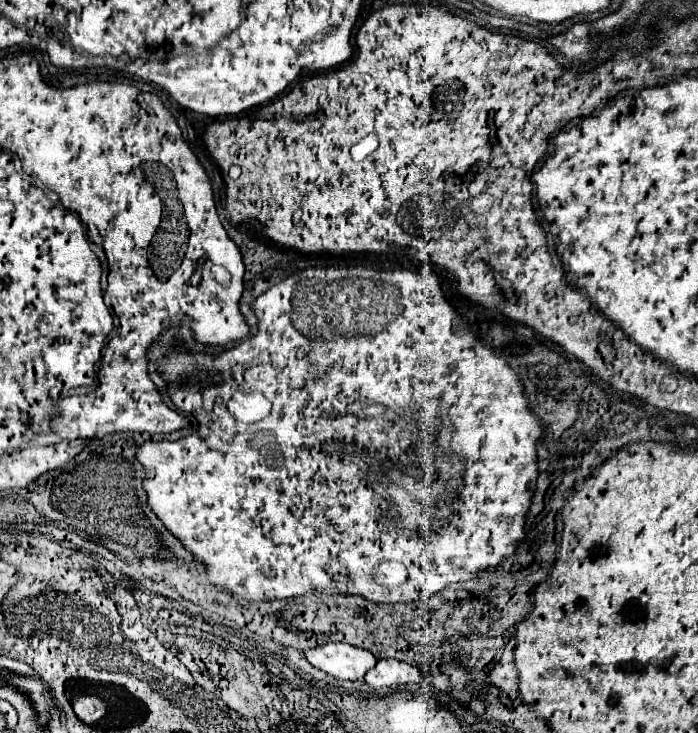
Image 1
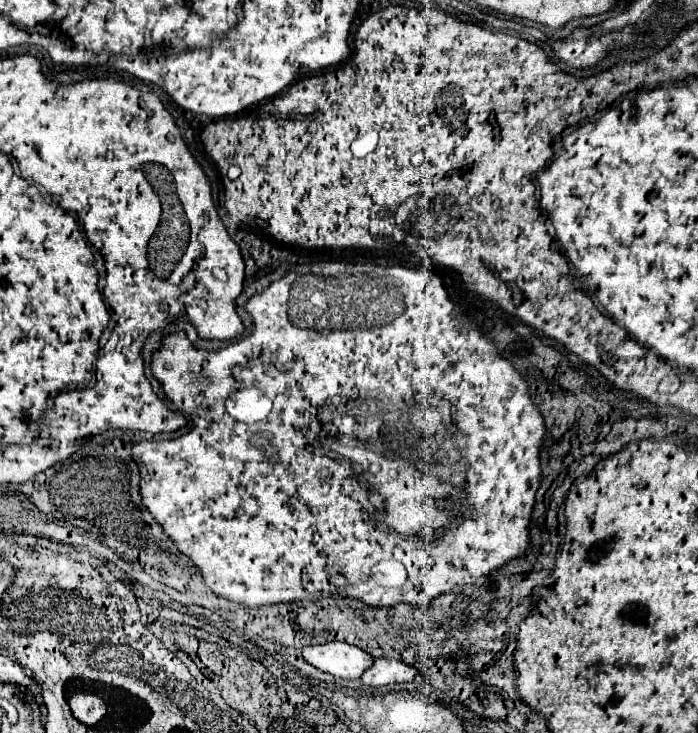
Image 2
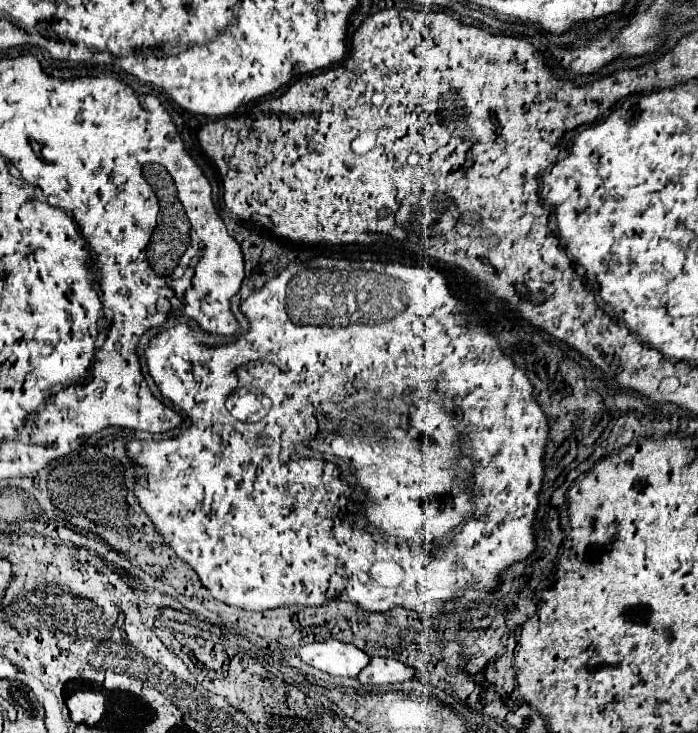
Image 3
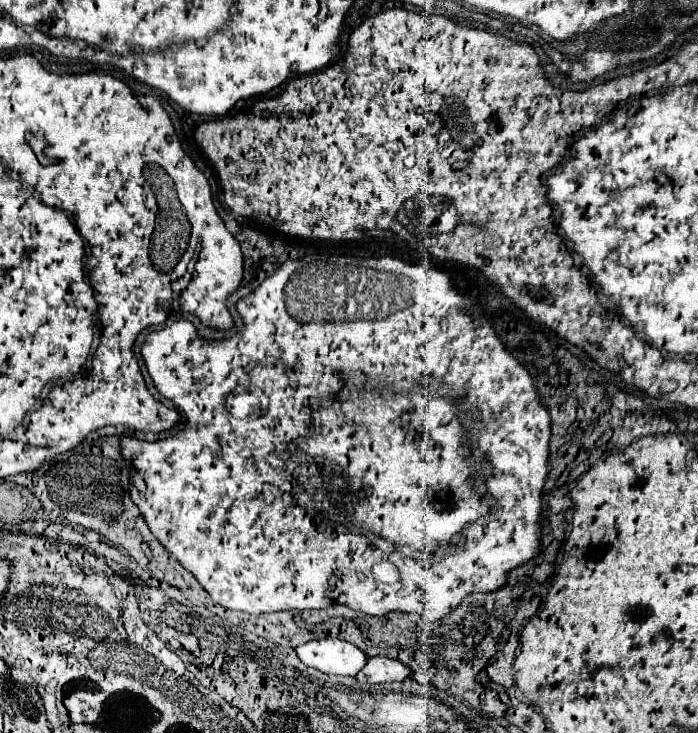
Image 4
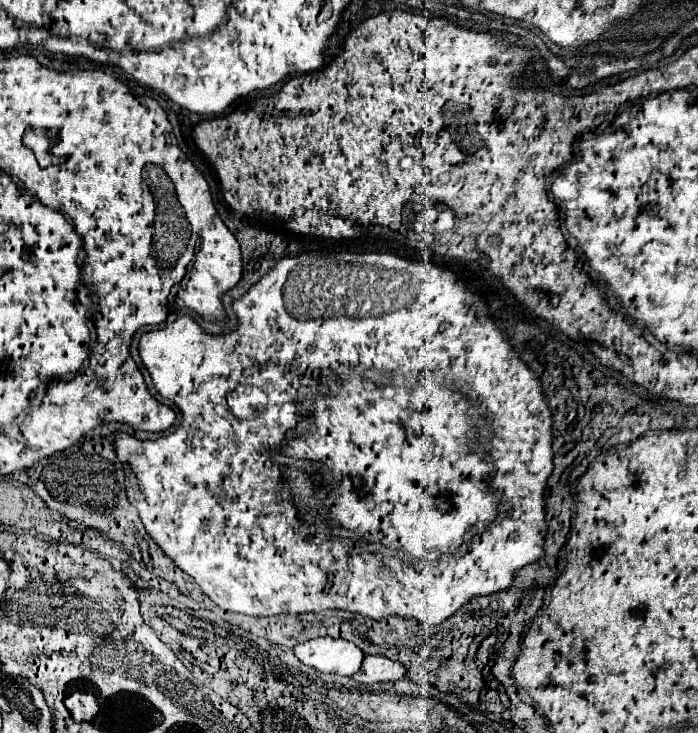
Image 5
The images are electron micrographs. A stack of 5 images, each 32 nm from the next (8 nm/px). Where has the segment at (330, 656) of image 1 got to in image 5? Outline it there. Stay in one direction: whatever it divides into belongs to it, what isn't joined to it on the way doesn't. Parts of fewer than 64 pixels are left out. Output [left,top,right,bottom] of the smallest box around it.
[294,636,364,676]

